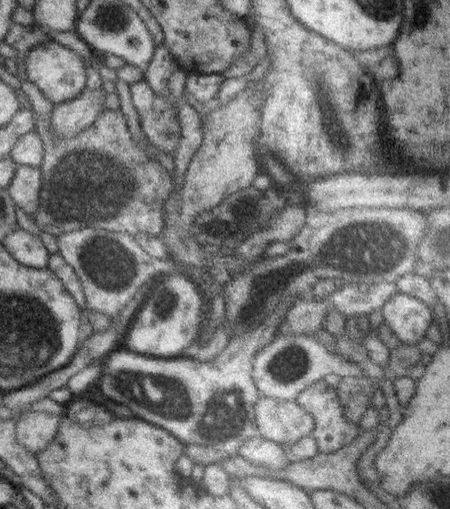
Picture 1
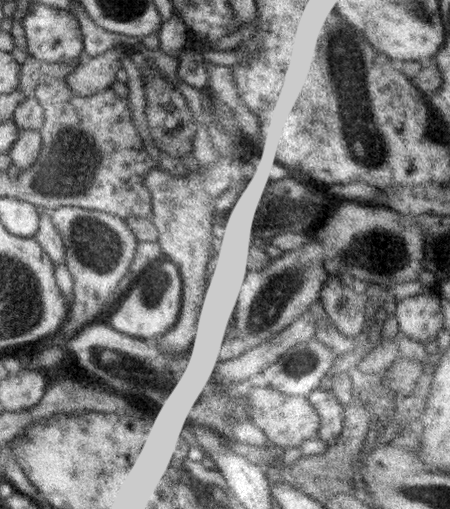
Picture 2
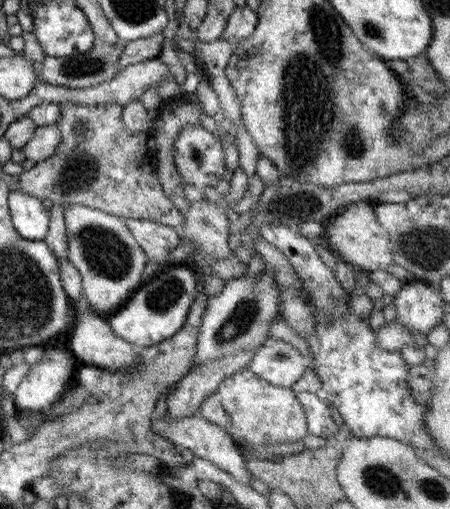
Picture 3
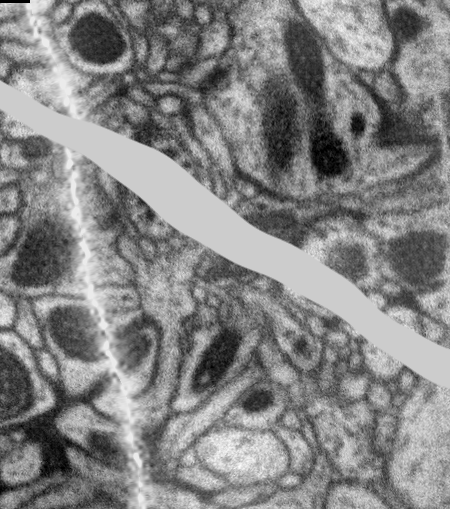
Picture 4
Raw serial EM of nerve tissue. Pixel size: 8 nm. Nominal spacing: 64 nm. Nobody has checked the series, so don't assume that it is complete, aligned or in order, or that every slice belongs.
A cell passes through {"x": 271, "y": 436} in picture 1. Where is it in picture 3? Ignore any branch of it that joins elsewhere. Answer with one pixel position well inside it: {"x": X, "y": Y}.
{"x": 261, "y": 415}

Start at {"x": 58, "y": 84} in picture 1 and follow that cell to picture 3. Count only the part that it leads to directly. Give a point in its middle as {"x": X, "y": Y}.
{"x": 62, "y": 28}

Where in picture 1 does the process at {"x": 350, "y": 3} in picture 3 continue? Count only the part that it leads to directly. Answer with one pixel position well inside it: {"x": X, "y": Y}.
{"x": 350, "y": 0}

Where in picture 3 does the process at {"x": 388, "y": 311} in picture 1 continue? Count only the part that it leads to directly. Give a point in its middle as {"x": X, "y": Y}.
{"x": 419, "y": 306}

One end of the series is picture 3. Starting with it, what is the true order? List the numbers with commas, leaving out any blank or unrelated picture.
3, 4, 2, 1

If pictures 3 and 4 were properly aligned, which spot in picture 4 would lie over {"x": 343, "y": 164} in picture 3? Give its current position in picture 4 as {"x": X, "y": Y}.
{"x": 321, "y": 179}

